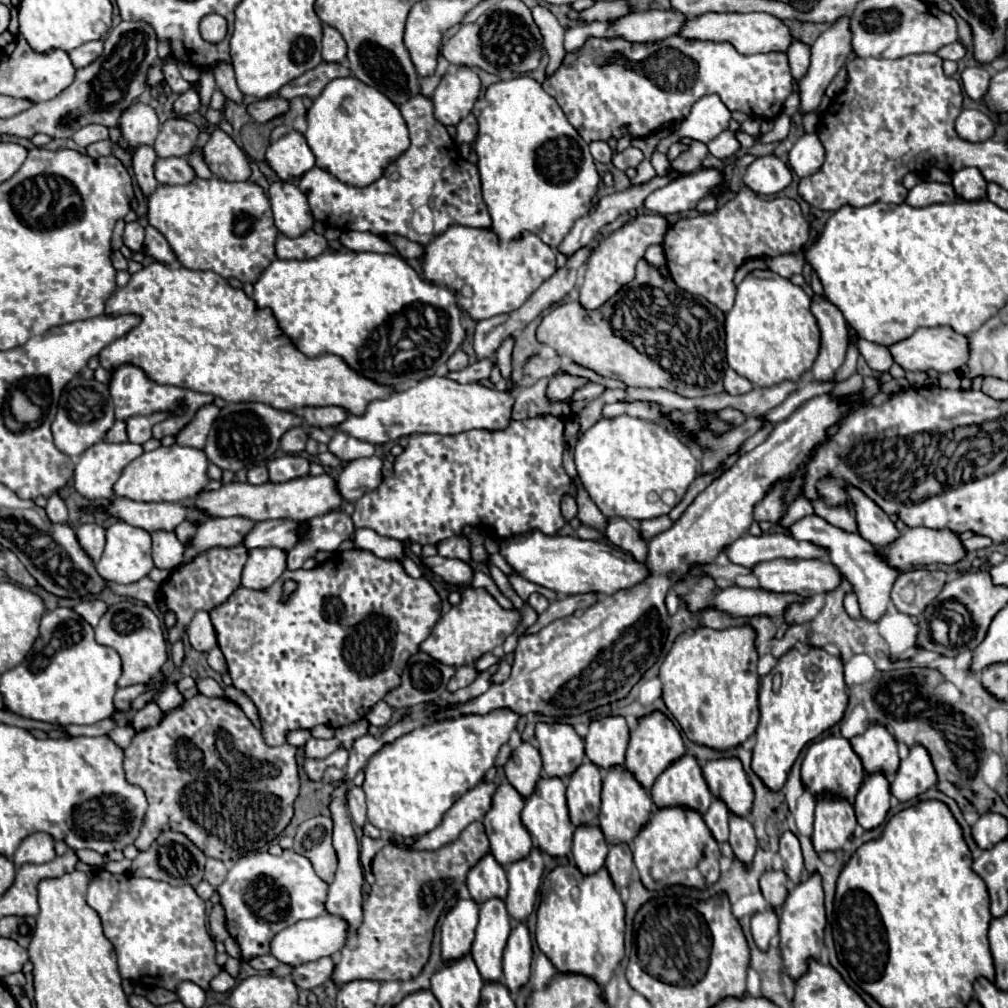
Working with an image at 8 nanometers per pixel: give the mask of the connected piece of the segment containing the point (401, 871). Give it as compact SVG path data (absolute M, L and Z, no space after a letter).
M481 821L471 823L461 833L461 839L457 837L437 851L385 845L373 859L375 883L363 903L363 923L341 949L341 959L333 973L337 985L355 979L409 981L417 977L429 959L433 929L447 899L457 895L469 869L489 851L489 839Z

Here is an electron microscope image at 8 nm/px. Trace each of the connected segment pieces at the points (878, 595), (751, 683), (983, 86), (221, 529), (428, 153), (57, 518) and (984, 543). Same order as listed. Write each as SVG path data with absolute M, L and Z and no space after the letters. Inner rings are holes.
M817 515L805 517L799 523L795 523L791 529L791 535L797 541L809 541L815 543L817 547L823 547L829 553L831 563L841 571L841 575L845 575L849 579L849 583L853 585L857 597L859 597L859 605L861 605L861 615L867 621L879 621L883 615L887 615L889 603L891 603L891 587L895 583L895 579L899 577L901 569L891 567L887 557L877 551L869 541L865 541L861 535L857 533L845 533L833 525L829 525L827 521L823 521Z
M701 627L675 639L661 665L659 679L663 683L663 701L689 741L715 751L729 751L755 733L759 721L759 657L753 639L755 631L751 627L731 627L725 631Z
M967 67L961 73L963 87L973 101L981 101L981 95L987 91L989 79L991 79L991 73L985 67Z
M227 517L227 519L207 519L199 531L193 535L191 547L185 549L183 561L187 563L193 555L211 549L211 547L233 547L241 545L245 535L255 527L251 519L245 517Z
M417 95L399 105L399 109L409 127L411 147L385 169L381 179L367 187L351 187L319 167L313 167L301 177L299 189L307 195L313 217L323 225L341 231L401 235L423 245L445 233L451 225L489 229L491 215L481 195L479 171L473 163L459 155L459 149L449 137L445 125L433 117L433 103L423 95ZM391 173L399 173L399 179L391 179ZM419 205L429 205L431 209Z
M53 493L53 495L47 499L45 511L47 511L47 515L49 515L49 519L51 519L53 523L65 523L65 521L67 521L65 501L63 501L57 493Z
M963 533L963 535L959 535L959 539L961 539L963 547L969 549L969 551L977 551L977 549L981 549L981 547L989 547L989 545L991 545L991 539L989 539L989 537L977 537L977 535L967 535L967 533Z

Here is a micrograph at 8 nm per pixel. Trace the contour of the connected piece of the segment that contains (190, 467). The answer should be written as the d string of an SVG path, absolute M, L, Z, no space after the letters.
M173 443L171 447L159 447L155 451L143 453L133 463L129 463L115 483L113 497L129 497L133 501L147 503L185 503L193 499L201 489L207 487L209 459L205 451L195 447L183 447Z

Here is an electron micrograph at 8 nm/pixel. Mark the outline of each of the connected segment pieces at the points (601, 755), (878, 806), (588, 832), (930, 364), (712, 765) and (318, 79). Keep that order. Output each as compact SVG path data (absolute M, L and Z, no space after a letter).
M605 717L601 721L593 721L589 727L589 735L585 739L585 755L587 759L601 767L611 769L625 763L625 751L629 743L629 729L623 717Z
M875 773L875 775L867 775L865 783L861 785L857 797L855 797L855 815L857 815L857 823L865 829L871 831L875 827L879 827L889 813L889 783L885 779L885 775Z
M581 825L573 835L573 859L583 875L593 875L605 867L609 845L597 825Z
M933 327L933 329L917 329L911 337L897 341L887 347L889 353L893 355L893 361L901 365L905 371L927 371L933 369L937 373L947 373L947 371L957 371L965 359L969 357L967 353L967 337L957 335L951 327Z
M739 759L707 761L703 767L703 777L711 795L723 801L733 815L747 817L751 813L753 789Z
M321 63L317 65L315 69L307 71L305 75L297 77L295 81L287 83L279 95L281 97L319 97L321 91L325 89L327 83L331 83L333 79L337 77L349 77L351 75L351 69L347 65L341 65L341 63Z

